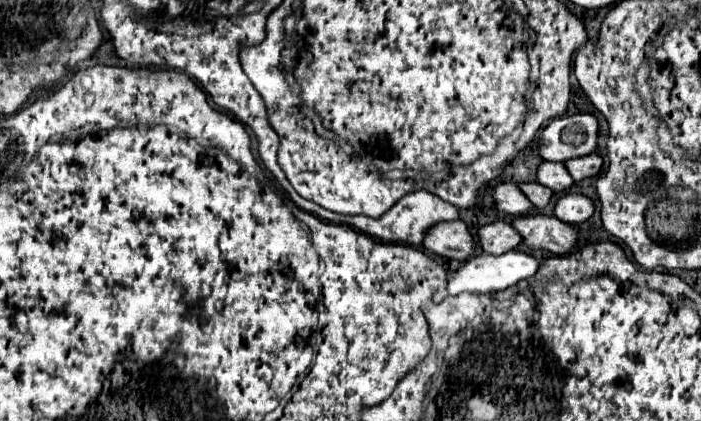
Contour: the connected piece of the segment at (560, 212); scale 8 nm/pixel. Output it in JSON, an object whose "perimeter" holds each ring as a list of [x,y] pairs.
{"perimeter":[[[567,193],[555,205],[555,217],[565,223],[583,223],[595,213],[595,203],[581,193]]]}

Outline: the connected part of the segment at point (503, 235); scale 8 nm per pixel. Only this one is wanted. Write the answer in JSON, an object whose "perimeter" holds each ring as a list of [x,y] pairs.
{"perimeter":[[[495,221],[479,229],[479,245],[485,253],[501,255],[511,249],[517,249],[521,243],[521,235],[517,235],[513,225],[507,221]]]}

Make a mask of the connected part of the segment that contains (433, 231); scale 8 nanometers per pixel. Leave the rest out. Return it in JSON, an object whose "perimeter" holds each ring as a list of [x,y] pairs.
{"perimeter":[[[457,219],[451,223],[439,223],[431,227],[423,241],[423,247],[445,259],[455,259],[465,263],[465,259],[475,255],[477,243],[469,227],[461,219]]]}

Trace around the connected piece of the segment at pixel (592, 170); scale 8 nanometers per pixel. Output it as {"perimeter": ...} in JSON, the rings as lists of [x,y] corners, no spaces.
{"perimeter":[[[591,153],[591,155],[567,161],[565,167],[573,175],[575,181],[581,181],[581,179],[587,179],[587,177],[597,177],[601,173],[603,159],[601,159],[599,153]]]}

